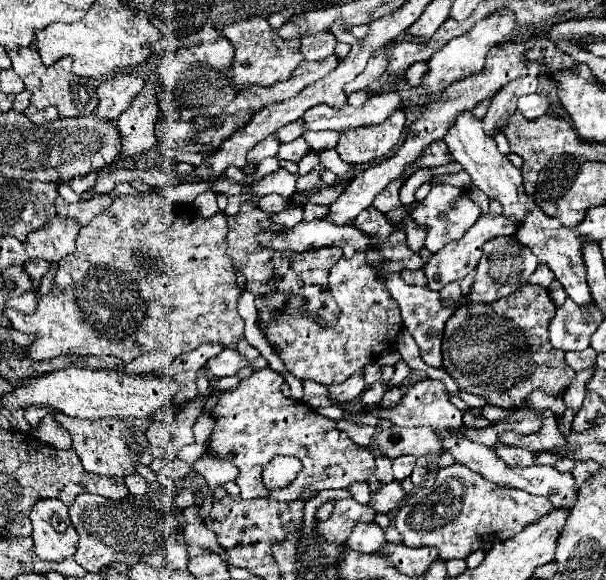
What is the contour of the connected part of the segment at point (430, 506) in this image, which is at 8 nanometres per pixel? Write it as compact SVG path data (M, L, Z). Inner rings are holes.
M453 463L441 469L431 487L415 489L405 503L397 509L393 525L403 537L407 547L435 547L443 561L465 559L471 553L471 543L475 541L505 541L521 533L529 523L553 511L547 497L529 495L517 489L503 489L501 485L491 485L471 473L465 465Z

